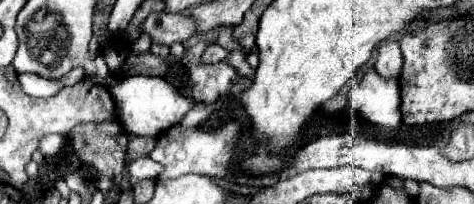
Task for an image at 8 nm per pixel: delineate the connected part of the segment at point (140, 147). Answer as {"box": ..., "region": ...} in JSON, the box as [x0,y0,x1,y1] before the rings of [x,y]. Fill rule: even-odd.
{"box":[125,136,155,164],"region":[[[141,136],[131,138],[127,144],[127,152],[125,152],[125,164],[133,162],[135,158],[149,156],[149,150],[153,150],[153,142],[155,138],[141,138]]]}

